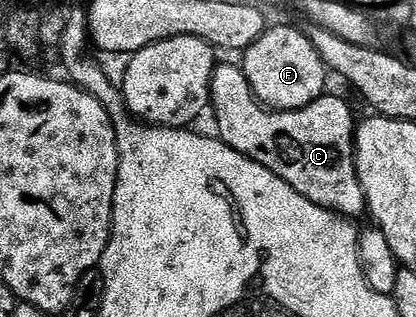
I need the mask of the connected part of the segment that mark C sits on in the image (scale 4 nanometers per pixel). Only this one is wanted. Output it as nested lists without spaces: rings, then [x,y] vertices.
[[[231,63],[216,66],[215,76],[211,79],[211,102],[210,106],[215,107],[215,123],[219,126],[217,131],[218,138],[227,143],[233,149],[237,149],[237,153],[241,153],[245,157],[249,157],[253,161],[257,161],[261,165],[265,165],[265,169],[269,169],[273,173],[277,173],[277,177],[281,177],[281,181],[285,181],[289,185],[293,185],[293,189],[297,189],[297,193],[301,193],[301,197],[305,197],[309,201],[313,201],[313,205],[321,205],[327,211],[334,211],[336,215],[344,217],[356,217],[355,215],[364,214],[367,211],[367,198],[363,192],[363,186],[359,180],[358,173],[355,172],[355,129],[357,126],[357,118],[351,112],[351,107],[339,95],[331,95],[332,93],[324,93],[319,99],[315,99],[307,107],[302,107],[296,111],[273,111],[265,109],[263,104],[259,102],[259,98],[253,93],[253,89],[249,85],[249,81],[245,77],[242,66]]]

